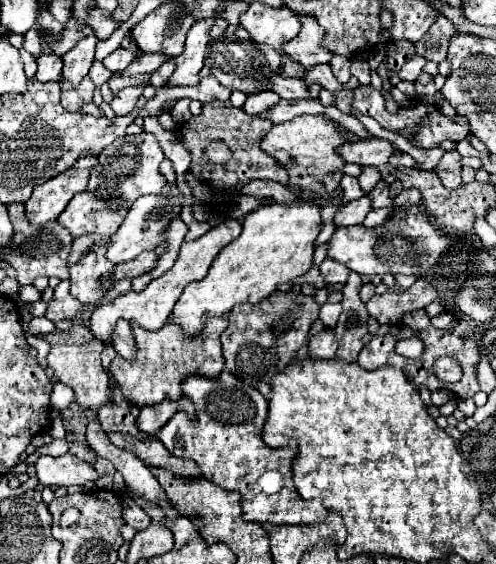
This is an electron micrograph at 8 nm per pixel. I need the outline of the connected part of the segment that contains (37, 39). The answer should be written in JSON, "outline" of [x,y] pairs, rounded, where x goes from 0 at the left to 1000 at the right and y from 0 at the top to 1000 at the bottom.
{"outline":[[[71,43],[54,60],[50,60],[50,82],[46,82],[58,96],[67,96],[71,103],[83,96],[87,78],[83,78],[83,57],[79,57],[79,43]]]}

